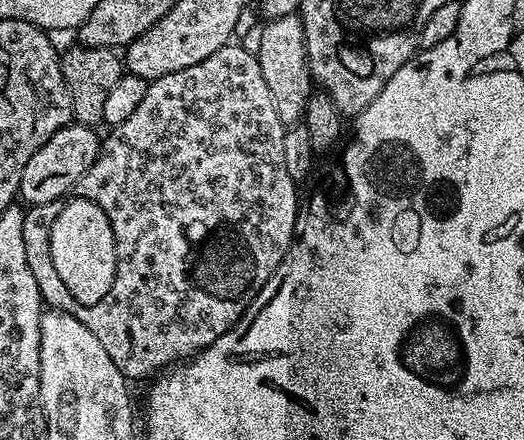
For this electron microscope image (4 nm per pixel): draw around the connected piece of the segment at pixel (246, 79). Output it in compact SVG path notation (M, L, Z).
M228 44L222 46L217 52L213 52L213 56L209 56L205 60L201 60L201 64L193 64L189 68L181 68L181 72L169 72L165 76L154 79L148 85L145 92L145 100L141 100L140 106L133 111L133 116L129 116L129 120L125 120L125 124L120 126L110 127L108 138L102 139L99 155L94 164L91 165L95 174L123 174L123 182L131 182L131 194L133 194L133 200L137 200L135 204L135 214L131 214L135 218L135 222L115 222L111 226L113 228L113 236L115 237L115 279L113 284L109 288L109 292L101 300L97 300L97 304L92 306L80 306L73 300L73 296L69 296L69 292L65 288L65 284L61 284L61 280L57 276L57 272L39 272L37 276L33 276L33 280L37 280L37 288L39 289L39 297L43 299L44 303L48 307L63 310L67 314L74 314L77 320L81 320L81 324L89 322L89 332L93 332L93 336L97 336L97 340L101 340L101 348L105 348L105 352L109 352L109 356L113 360L113 364L117 364L117 368L123 373L129 380L135 380L135 378L147 378L150 379L151 373L154 370L162 371L164 368L174 367L176 364L182 363L184 360L190 360L199 354L209 344L213 344L224 334L230 326L237 324L247 313L247 307L251 305L251 302L261 292L261 288L266 282L268 282L273 276L273 272L281 264L281 260L285 256L285 252L291 247L291 241L295 239L295 227L297 225L297 219L301 213L301 198L295 195L297 190L297 183L289 178L289 174L285 170L285 157L284 149L282 147L282 140L285 131L285 123L282 118L279 117L277 108L273 104L273 96L269 96L269 84L265 84L265 76L261 76L261 68L259 67L258 57L254 53L251 54L243 46L235 46L236 44Z

